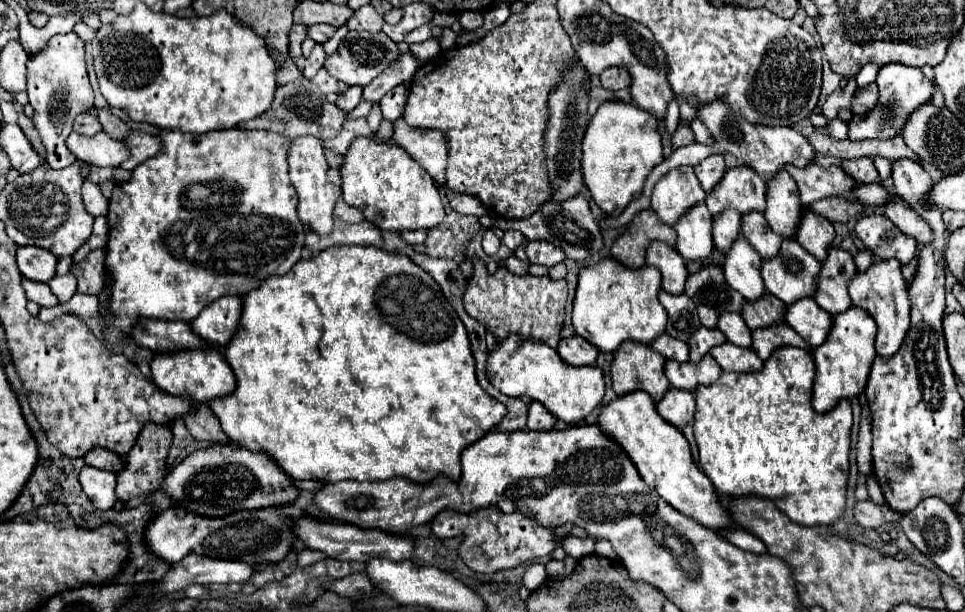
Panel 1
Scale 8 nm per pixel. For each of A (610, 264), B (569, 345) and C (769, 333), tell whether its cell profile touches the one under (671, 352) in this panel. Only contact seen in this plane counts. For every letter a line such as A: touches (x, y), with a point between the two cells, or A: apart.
A: touches (657, 338)
B: apart
C: apart

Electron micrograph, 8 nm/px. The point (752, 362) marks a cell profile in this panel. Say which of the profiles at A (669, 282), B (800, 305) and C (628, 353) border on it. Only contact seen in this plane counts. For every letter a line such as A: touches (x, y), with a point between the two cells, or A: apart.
A: apart
B: apart
C: apart

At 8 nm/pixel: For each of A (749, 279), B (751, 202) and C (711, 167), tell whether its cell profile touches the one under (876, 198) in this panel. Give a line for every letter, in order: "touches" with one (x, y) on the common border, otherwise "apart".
A: apart
B: apart
C: apart

